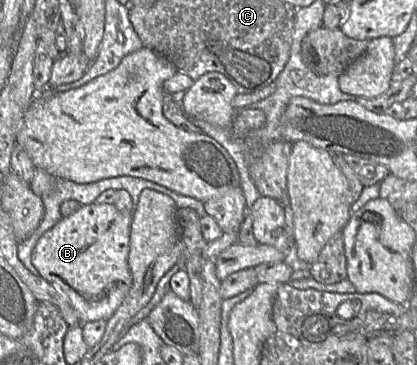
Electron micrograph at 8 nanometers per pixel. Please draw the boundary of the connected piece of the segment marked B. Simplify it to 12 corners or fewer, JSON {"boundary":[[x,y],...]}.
{"boundary":[[90,203],[32,252],[81,324],[108,320],[132,284],[133,212]]}

